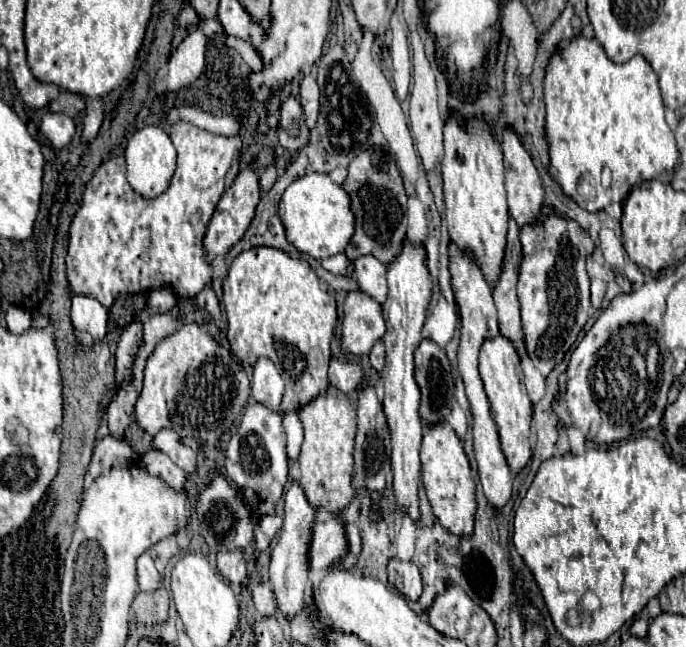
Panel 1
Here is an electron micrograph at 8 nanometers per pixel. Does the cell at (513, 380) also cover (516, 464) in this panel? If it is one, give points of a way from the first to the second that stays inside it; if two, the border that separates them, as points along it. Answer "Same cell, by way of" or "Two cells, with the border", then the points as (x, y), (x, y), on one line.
Same cell, by way of (513, 420), (518, 459)

